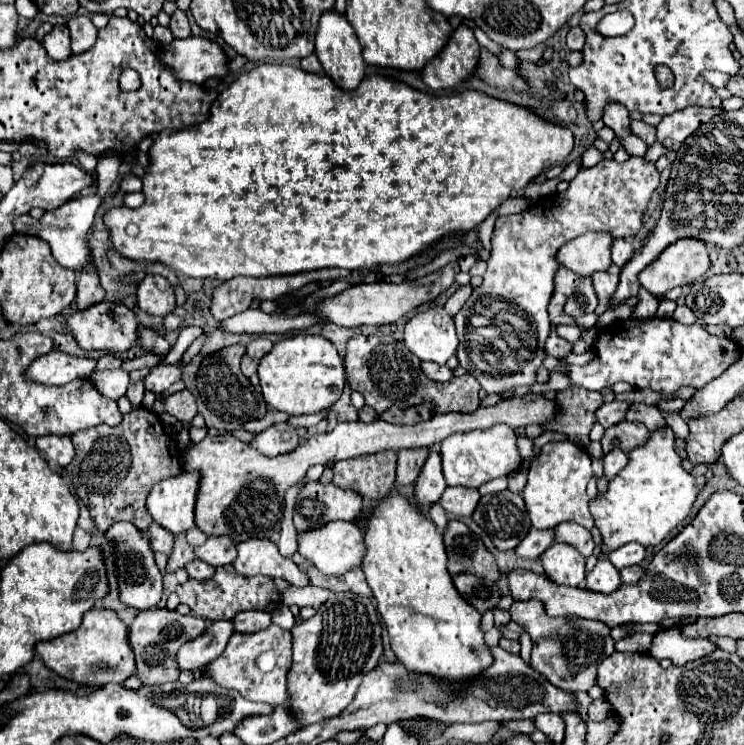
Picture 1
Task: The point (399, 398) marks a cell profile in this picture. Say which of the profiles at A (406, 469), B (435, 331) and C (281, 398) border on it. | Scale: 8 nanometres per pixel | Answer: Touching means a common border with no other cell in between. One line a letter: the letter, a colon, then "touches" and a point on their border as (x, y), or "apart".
A: apart
B: touches (410, 351)
C: touches (344, 370)

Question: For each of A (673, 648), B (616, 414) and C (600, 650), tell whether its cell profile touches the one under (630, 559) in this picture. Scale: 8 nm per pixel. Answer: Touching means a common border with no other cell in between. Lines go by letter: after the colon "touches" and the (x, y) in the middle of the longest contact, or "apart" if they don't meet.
A: apart
B: apart
C: apart

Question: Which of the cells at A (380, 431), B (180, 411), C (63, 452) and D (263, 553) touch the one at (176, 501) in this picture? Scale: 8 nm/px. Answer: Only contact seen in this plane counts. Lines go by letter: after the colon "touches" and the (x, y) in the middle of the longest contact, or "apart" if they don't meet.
A: touches (196, 491)
B: apart
C: apart
D: apart

